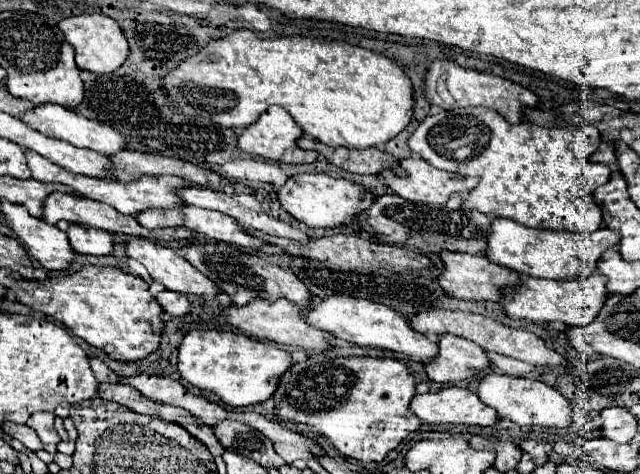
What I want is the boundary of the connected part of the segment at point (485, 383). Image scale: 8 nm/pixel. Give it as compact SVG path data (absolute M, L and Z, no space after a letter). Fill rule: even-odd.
M490 373L482 381L478 381L478 397L498 411L502 419L510 419L518 425L538 425L538 427L570 427L574 423L574 409L566 397L562 397L554 387L522 379L522 377L508 377L508 375L496 375Z

